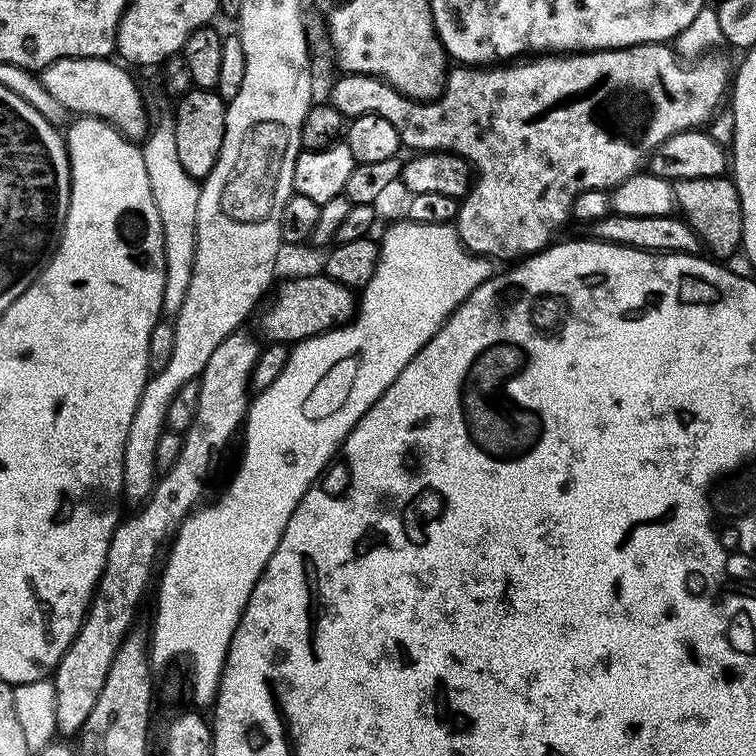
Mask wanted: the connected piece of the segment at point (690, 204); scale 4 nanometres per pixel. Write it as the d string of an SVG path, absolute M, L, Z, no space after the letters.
M727 175L714 178L686 178L672 184L676 195L676 208L683 220L698 234L701 245L708 248L713 257L732 256L741 251L742 206L736 185Z

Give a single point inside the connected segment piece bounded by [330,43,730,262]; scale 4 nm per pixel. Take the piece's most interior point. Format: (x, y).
(540, 131)

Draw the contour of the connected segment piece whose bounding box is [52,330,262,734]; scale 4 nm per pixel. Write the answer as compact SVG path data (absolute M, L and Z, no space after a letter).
M237 330L228 335L218 345L218 350L210 354L210 362L206 362L198 377L198 410L194 414L194 422L190 422L182 434L178 462L174 462L174 466L170 466L170 470L157 479L148 499L137 507L140 509L133 516L125 515L116 525L110 550L106 554L106 566L96 584L96 593L88 603L88 613L74 642L58 662L52 680L56 691L54 710L58 714L57 733L78 734L86 718L90 718L90 713L98 703L98 694L102 694L102 686L106 686L110 662L114 662L118 646L122 646L126 634L137 623L136 607L143 602L148 592L152 571L155 568L157 571L158 561L166 545L175 537L177 528L201 503L200 495L204 492L204 483L208 480L208 471L216 455L231 442L232 435L235 432L237 435L238 429L245 423L250 407L248 392L252 371L254 362L258 362L260 357L262 344L255 335L252 337L244 331Z

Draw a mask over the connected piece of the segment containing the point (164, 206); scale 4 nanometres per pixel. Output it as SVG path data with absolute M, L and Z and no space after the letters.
M171 115L164 116L156 125L151 125L143 141L142 151L146 162L146 178L150 178L154 206L158 206L158 218L162 222L166 258L166 286L163 288L162 310L167 315L174 316L185 300L186 286L190 286L190 274L196 253L200 184L190 174L186 174L186 170L182 170L182 162L178 162L178 145L174 143L174 120Z

